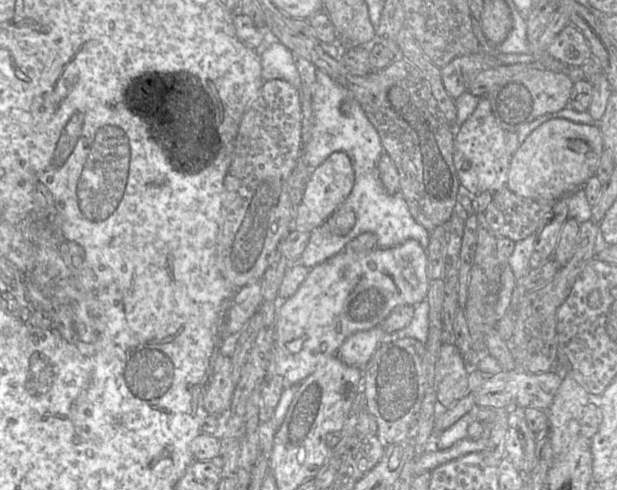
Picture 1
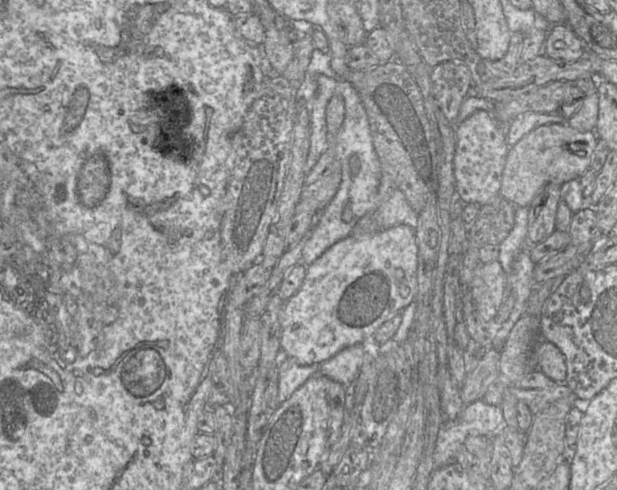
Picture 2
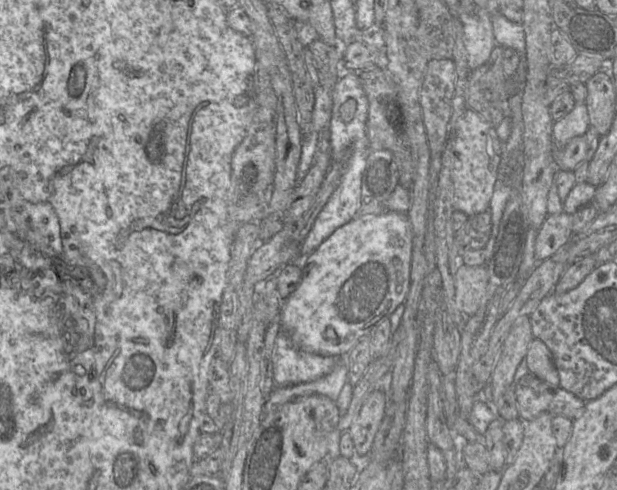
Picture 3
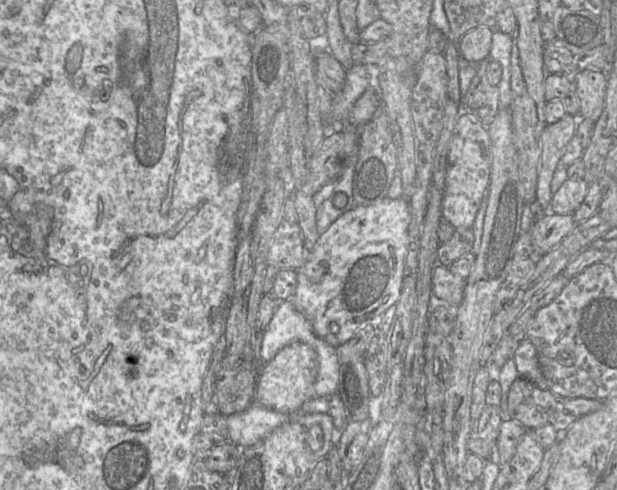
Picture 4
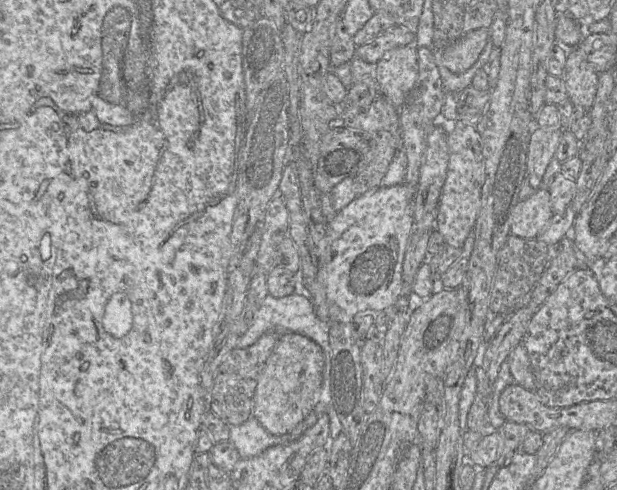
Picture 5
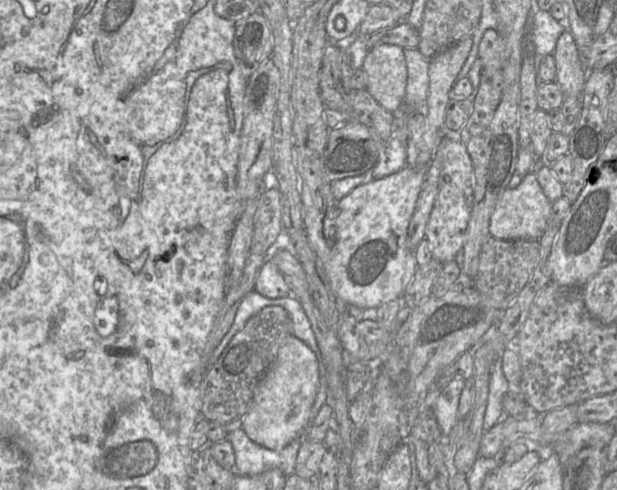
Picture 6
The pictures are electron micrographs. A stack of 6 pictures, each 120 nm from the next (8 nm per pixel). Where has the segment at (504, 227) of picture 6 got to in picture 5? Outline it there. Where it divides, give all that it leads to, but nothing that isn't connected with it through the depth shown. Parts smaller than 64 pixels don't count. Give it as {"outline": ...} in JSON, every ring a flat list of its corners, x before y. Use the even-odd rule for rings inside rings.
{"outline":[[540,187,528,199,519,201,513,209,511,235,536,238,553,214,550,194,547,189]]}

